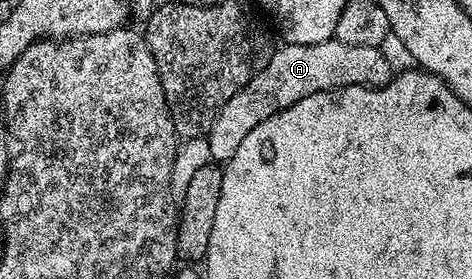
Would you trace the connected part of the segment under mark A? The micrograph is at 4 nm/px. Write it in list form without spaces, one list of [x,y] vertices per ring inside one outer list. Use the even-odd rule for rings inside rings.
[[[336,39],[310,45],[286,45],[274,48],[271,59],[263,71],[259,71],[242,87],[219,111],[219,115],[209,126],[207,140],[211,147],[213,161],[224,163],[239,151],[239,143],[247,139],[247,134],[259,127],[263,119],[271,119],[279,111],[299,103],[307,95],[319,91],[331,91],[339,87],[367,87],[378,89],[393,80],[395,69],[385,58],[386,50],[381,47],[351,47]]]

